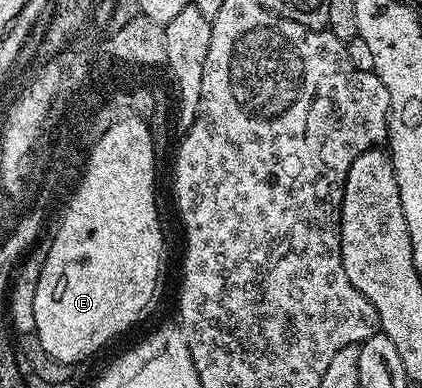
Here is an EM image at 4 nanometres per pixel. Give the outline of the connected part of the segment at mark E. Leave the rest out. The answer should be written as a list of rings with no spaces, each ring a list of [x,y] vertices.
[[[134,122],[123,123],[119,128],[110,130],[110,135],[102,138],[102,143],[94,150],[94,159],[88,160],[86,183],[80,184],[78,199],[72,200],[72,206],[61,212],[58,227],[53,228],[54,240],[52,249],[48,249],[48,261],[40,269],[40,281],[36,281],[35,327],[40,345],[50,354],[53,362],[73,364],[74,355],[86,359],[94,355],[105,343],[122,335],[142,315],[142,310],[154,299],[154,290],[158,287],[158,274],[162,271],[162,231],[154,225],[158,221],[158,203],[154,200],[154,139],[150,136],[151,128],[147,125],[135,125]]]

